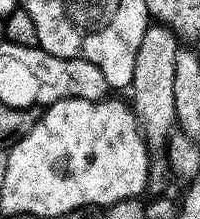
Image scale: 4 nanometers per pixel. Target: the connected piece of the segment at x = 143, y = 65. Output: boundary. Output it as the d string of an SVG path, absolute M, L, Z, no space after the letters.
M155 21L145 29L141 46L137 49L137 61L133 65L133 81L129 88L130 106L139 120L143 138L152 152L162 152L167 146L171 131L176 130L175 106L173 105L173 73L177 73L177 53L181 46L180 36L170 27Z

